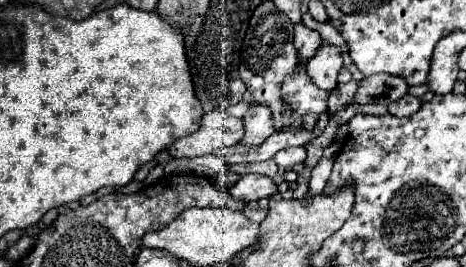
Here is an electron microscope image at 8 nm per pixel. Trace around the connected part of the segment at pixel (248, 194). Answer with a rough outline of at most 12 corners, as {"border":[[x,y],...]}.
{"border":[[243,175],[227,193],[251,203],[277,193],[265,175]]}

